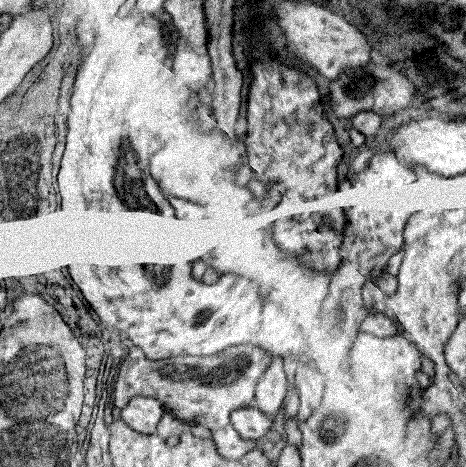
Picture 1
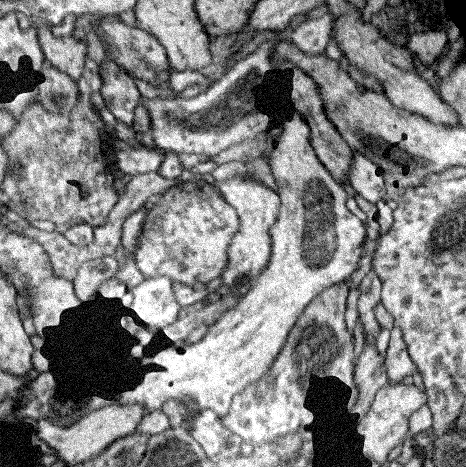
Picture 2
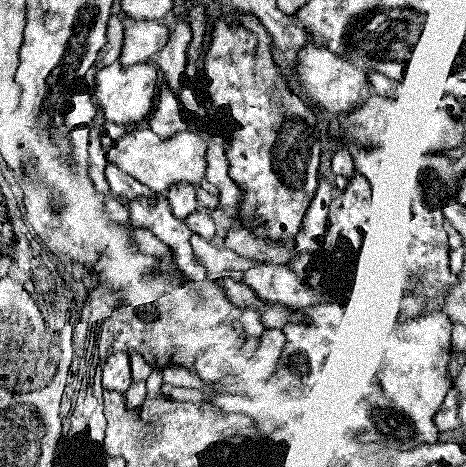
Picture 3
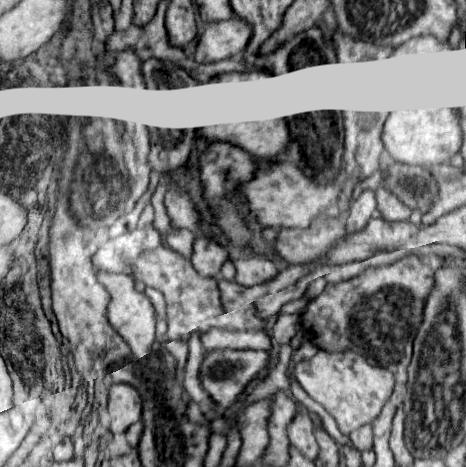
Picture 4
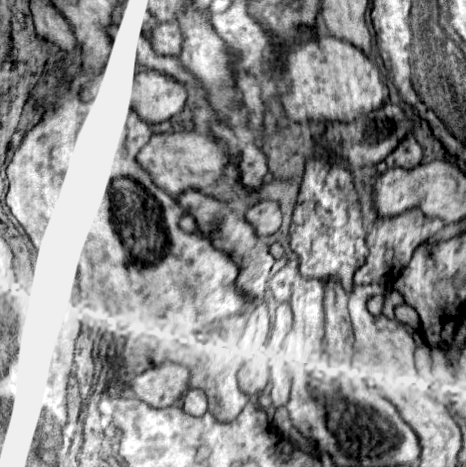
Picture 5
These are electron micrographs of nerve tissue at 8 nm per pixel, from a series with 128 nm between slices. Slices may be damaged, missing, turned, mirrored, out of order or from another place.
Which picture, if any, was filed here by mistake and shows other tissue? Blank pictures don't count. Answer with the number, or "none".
2

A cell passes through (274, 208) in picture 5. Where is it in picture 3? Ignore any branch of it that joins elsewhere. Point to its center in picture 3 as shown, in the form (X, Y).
(201, 225)

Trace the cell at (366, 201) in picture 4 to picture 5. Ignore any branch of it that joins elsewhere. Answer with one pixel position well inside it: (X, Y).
(409, 153)

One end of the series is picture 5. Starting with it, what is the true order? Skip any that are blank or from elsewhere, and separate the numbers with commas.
5, 1, 3, 4

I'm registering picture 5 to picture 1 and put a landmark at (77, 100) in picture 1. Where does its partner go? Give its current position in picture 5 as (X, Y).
(34, 100)

